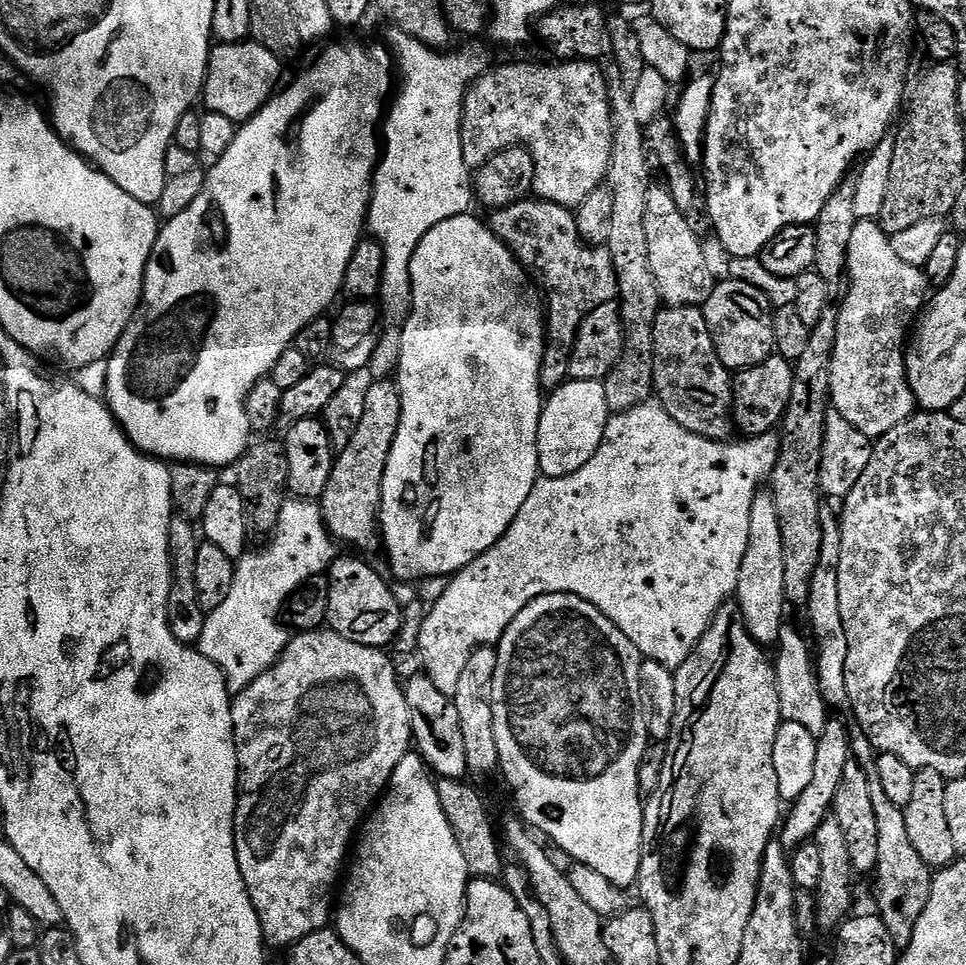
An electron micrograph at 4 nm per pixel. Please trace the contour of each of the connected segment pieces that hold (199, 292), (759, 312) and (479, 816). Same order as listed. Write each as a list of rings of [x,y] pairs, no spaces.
[[[352,40],[345,44],[330,45],[284,93],[281,91],[273,95],[258,110],[258,114],[237,127],[234,142],[230,142],[228,149],[213,163],[216,165],[207,169],[202,194],[198,194],[198,198],[194,198],[194,202],[190,202],[182,214],[167,221],[157,231],[154,250],[144,271],[144,292],[140,295],[140,305],[136,307],[132,321],[107,359],[108,410],[123,428],[128,441],[144,455],[165,462],[235,465],[248,451],[254,436],[244,405],[250,390],[254,390],[256,383],[271,373],[268,371],[283,358],[284,351],[295,345],[296,335],[310,322],[325,315],[332,303],[337,303],[336,295],[341,295],[346,266],[350,266],[350,254],[354,254],[356,243],[362,239],[362,229],[368,219],[372,182],[378,163],[378,129],[385,119],[386,105],[394,92],[394,56],[385,45],[384,48],[380,44],[355,44]]]
[[[723,280],[717,283],[704,305],[706,326],[714,338],[714,350],[718,350],[718,358],[730,370],[739,370],[758,366],[773,355],[774,342],[774,304],[756,284],[748,280]]]
[[[467,779],[435,781],[438,798],[442,802],[442,810],[450,822],[450,830],[454,830],[454,838],[458,842],[458,850],[462,850],[462,858],[468,863],[469,877],[482,880],[496,880],[504,871],[506,858],[500,853],[501,841],[498,832],[492,829],[492,816],[488,813],[488,804],[480,797],[480,792]]]

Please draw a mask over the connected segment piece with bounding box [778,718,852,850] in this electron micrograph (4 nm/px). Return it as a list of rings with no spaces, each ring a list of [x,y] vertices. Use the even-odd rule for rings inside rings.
[[[836,718],[829,719],[826,730],[816,737],[816,753],[814,754],[814,771],[806,790],[797,800],[791,801],[789,810],[782,820],[782,827],[778,832],[778,839],[785,849],[795,850],[802,844],[813,839],[822,826],[824,820],[829,819],[832,803],[838,794],[838,782],[842,782],[842,774],[846,771],[846,762],[852,759],[852,741],[849,725],[844,725]]]

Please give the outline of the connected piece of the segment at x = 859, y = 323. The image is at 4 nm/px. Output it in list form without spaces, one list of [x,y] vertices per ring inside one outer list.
[[[860,220],[854,226],[854,234],[850,237],[850,250],[848,251],[848,280],[852,285],[846,294],[843,306],[839,309],[838,342],[834,342],[834,362],[830,366],[830,390],[832,391],[830,402],[831,405],[836,410],[840,411],[842,416],[844,416],[851,425],[860,430],[862,434],[871,438],[879,438],[885,436],[890,430],[894,430],[894,426],[898,426],[902,422],[909,420],[917,411],[918,405],[916,403],[916,396],[913,394],[912,387],[908,381],[906,345],[910,340],[910,329],[913,327],[914,321],[921,315],[922,309],[925,307],[926,297],[930,292],[930,285],[928,277],[924,275],[923,268],[915,268],[914,266],[910,266],[910,262],[906,262],[905,259],[898,258],[898,253],[894,250],[894,246],[892,245],[892,237],[889,236],[888,233],[882,231],[879,223],[874,220]]]

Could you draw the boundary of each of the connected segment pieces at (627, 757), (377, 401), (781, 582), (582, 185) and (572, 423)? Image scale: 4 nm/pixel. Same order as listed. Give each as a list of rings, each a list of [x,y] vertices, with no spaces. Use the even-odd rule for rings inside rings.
[[[573,592],[566,594],[546,594],[534,598],[510,622],[506,634],[500,639],[496,648],[498,654],[498,670],[494,670],[494,690],[492,691],[492,709],[494,710],[494,738],[498,742],[500,755],[499,771],[504,772],[512,792],[516,795],[516,804],[520,807],[519,815],[525,825],[531,826],[537,833],[545,832],[562,851],[577,864],[590,866],[590,870],[598,870],[598,874],[610,878],[614,886],[625,890],[631,889],[640,879],[640,843],[644,829],[644,804],[638,786],[638,766],[642,762],[644,752],[650,743],[648,727],[644,721],[642,698],[640,697],[640,651],[606,618],[598,606],[578,598]]]
[[[395,379],[373,380],[366,393],[362,422],[358,422],[358,430],[354,430],[350,446],[339,449],[332,466],[330,482],[326,482],[326,490],[318,501],[328,533],[341,545],[353,544],[364,552],[370,551],[375,544],[377,547],[384,471],[401,418],[399,383]]]
[[[761,490],[756,493],[754,506],[750,506],[750,539],[746,541],[746,555],[742,557],[742,570],[738,570],[738,586],[734,593],[744,625],[761,646],[775,645],[780,639],[780,629],[786,624],[785,571],[778,506],[771,491]]]
[[[577,58],[567,62],[552,62],[556,64],[504,64],[501,68],[485,71],[484,75],[476,81],[468,90],[468,96],[464,99],[464,118],[465,121],[472,122],[472,119],[481,112],[484,120],[488,124],[500,124],[504,116],[528,116],[520,124],[520,136],[530,149],[534,162],[536,163],[536,187],[535,195],[542,200],[550,200],[563,208],[575,209],[582,202],[586,202],[586,194],[590,190],[601,187],[605,183],[608,168],[611,165],[612,152],[612,124],[611,124],[611,103],[608,101],[608,77],[605,69],[599,68],[599,63],[593,62],[588,58]]]
[[[567,379],[559,388],[551,389],[544,401],[538,426],[538,462],[543,475],[562,478],[582,470],[598,450],[610,415],[606,390],[598,380]]]

